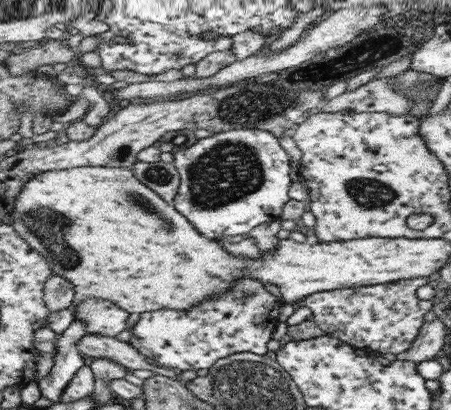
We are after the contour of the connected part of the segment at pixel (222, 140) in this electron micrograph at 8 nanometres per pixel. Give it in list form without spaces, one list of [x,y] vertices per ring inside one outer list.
[[[227,130],[225,132],[220,132],[219,134],[214,134],[208,136],[207,138],[199,139],[191,148],[176,152],[174,156],[174,165],[179,169],[182,181],[178,190],[178,195],[173,201],[174,207],[183,216],[186,216],[191,224],[197,227],[197,230],[205,238],[222,239],[223,237],[237,236],[237,234],[249,234],[256,226],[260,224],[275,222],[279,220],[280,214],[283,212],[283,207],[291,200],[289,196],[289,188],[291,188],[291,157],[287,154],[287,151],[283,148],[280,138],[275,136],[271,131],[267,130]]]

